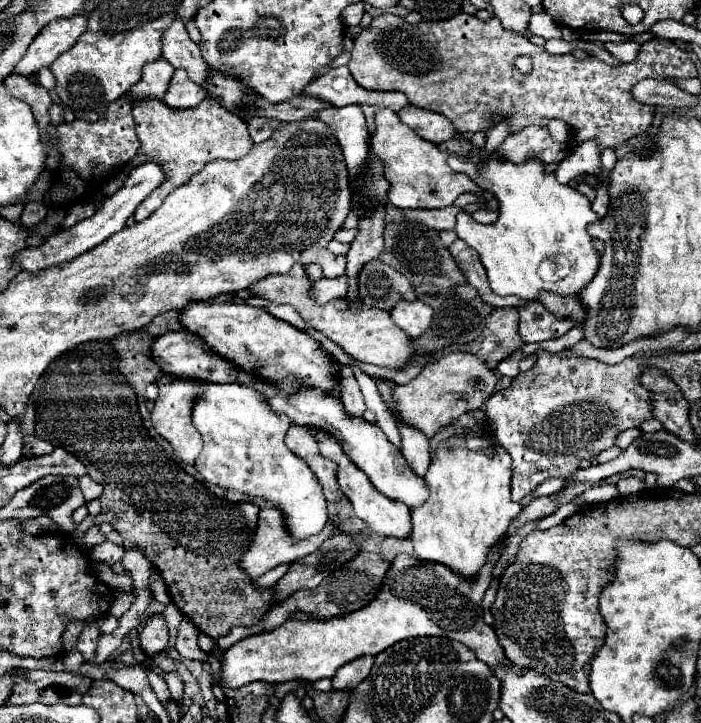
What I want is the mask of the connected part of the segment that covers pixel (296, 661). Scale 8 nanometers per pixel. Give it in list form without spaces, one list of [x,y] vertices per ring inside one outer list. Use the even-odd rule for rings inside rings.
[[[397,555],[391,563],[387,579],[379,591],[379,597],[373,599],[365,609],[357,613],[327,619],[327,621],[285,621],[281,627],[273,631],[265,631],[259,635],[249,635],[227,649],[223,655],[221,681],[223,685],[237,689],[253,681],[267,683],[285,683],[293,679],[317,681],[321,677],[333,677],[335,671],[361,657],[375,655],[389,645],[409,639],[409,637],[449,637],[467,645],[483,663],[491,669],[499,665],[509,665],[493,629],[483,623],[481,601],[491,583],[491,565],[473,581],[473,585],[465,585],[457,573],[449,573],[443,565],[421,561],[409,555]],[[393,575],[403,575],[403,581],[395,581]]]

